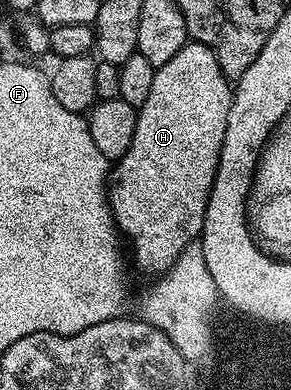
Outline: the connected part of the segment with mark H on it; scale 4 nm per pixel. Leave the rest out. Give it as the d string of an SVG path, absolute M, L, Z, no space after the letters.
M189 43L181 47L169 63L156 68L153 91L149 91L149 99L137 109L139 118L133 143L129 151L114 162L107 182L111 214L115 216L120 234L131 240L131 253L137 268L156 275L166 274L187 246L202 234L232 96L232 82L221 71L217 55L204 45Z

